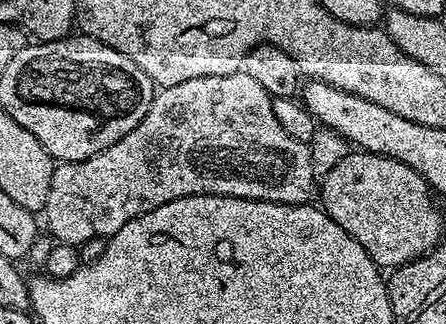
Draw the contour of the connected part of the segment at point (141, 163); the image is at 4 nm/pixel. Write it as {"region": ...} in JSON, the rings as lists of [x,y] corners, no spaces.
{"region":[[[240,70],[224,77],[192,77],[192,81],[180,81],[180,85],[161,88],[155,94],[148,113],[144,113],[144,121],[132,129],[132,133],[120,137],[116,145],[108,145],[100,153],[88,157],[79,163],[58,163],[52,173],[52,185],[48,189],[48,201],[44,208],[49,234],[59,243],[79,245],[89,238],[109,237],[115,235],[128,221],[148,213],[152,209],[160,209],[160,205],[168,205],[168,201],[176,201],[180,197],[193,195],[227,195],[237,199],[259,199],[269,203],[310,203],[312,194],[316,191],[316,177],[312,173],[312,157],[310,148],[305,143],[296,141],[296,137],[288,137],[287,131],[276,121],[276,113],[272,113],[272,97],[256,81],[256,77],[248,77],[246,71]]]}

